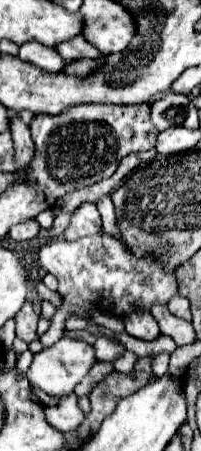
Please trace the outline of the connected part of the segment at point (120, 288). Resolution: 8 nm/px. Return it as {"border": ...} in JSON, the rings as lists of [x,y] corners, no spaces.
{"border":[[[109,234],[87,236],[79,238],[77,242],[47,242],[43,248],[39,248],[37,260],[39,266],[57,276],[57,294],[61,296],[61,306],[55,308],[47,332],[39,336],[43,348],[53,346],[65,336],[65,322],[69,316],[83,318],[91,316],[93,310],[101,310],[103,314],[113,314],[115,318],[127,318],[137,310],[151,310],[155,304],[165,306],[177,294],[175,270],[167,272],[163,262],[155,260],[155,254],[143,254],[143,258],[135,256],[117,238],[109,238]]]}

